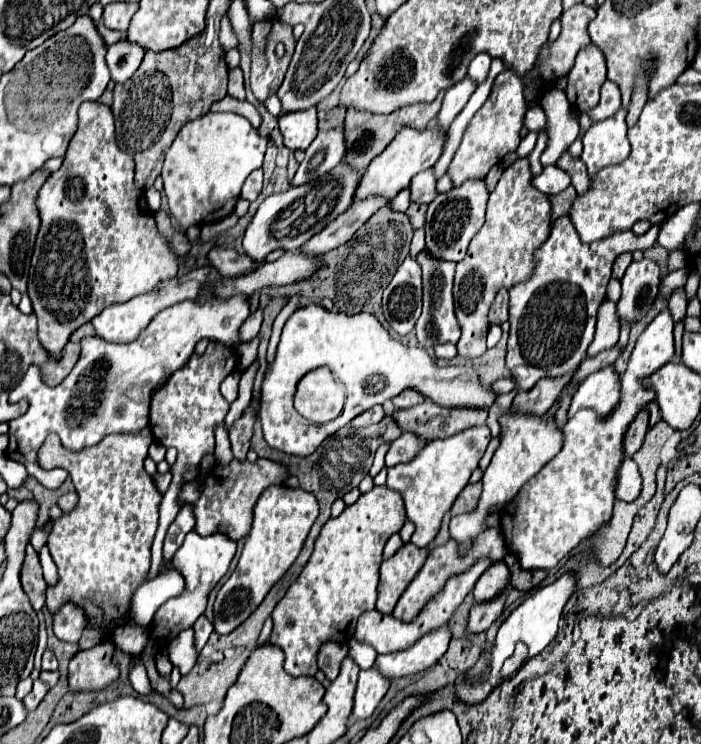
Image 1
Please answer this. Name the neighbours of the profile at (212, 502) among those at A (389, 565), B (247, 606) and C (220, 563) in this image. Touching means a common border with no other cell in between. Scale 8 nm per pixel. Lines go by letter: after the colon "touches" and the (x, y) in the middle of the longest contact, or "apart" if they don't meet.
A: apart
B: touches (256, 503)
C: touches (214, 532)

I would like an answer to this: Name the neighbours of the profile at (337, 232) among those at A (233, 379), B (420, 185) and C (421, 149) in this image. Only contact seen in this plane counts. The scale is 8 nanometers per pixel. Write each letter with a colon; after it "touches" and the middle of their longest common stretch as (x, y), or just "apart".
A: apart
B: apart
C: touches (370, 196)

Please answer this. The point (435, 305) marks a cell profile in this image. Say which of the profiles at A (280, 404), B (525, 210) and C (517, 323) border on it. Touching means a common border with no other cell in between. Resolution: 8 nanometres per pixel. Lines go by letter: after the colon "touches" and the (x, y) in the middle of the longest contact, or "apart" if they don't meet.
A: touches (423, 347)
B: touches (453, 304)
C: apart

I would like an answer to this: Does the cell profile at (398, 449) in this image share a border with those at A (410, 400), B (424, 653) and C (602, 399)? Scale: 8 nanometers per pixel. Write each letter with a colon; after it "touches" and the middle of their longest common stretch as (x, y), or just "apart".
A: apart
B: apart
C: apart

